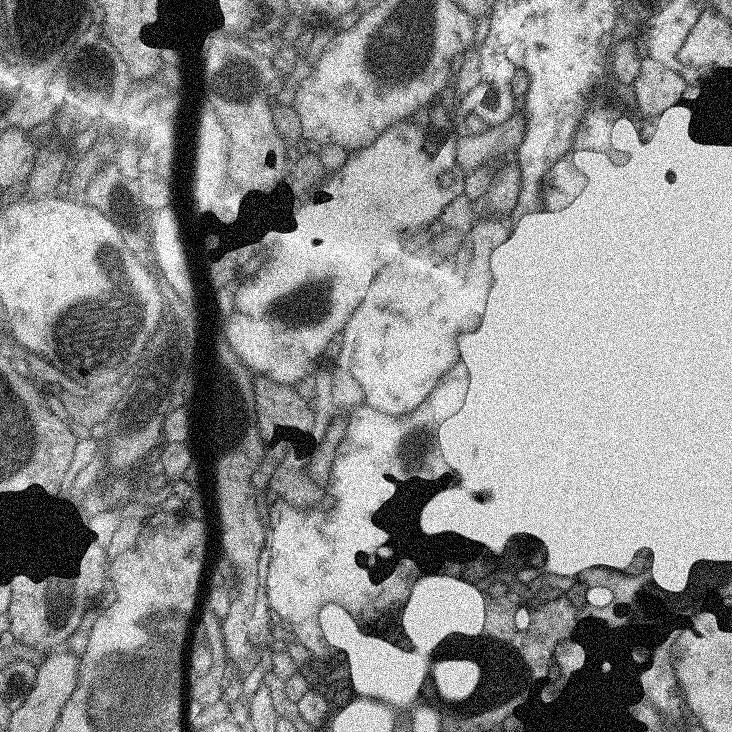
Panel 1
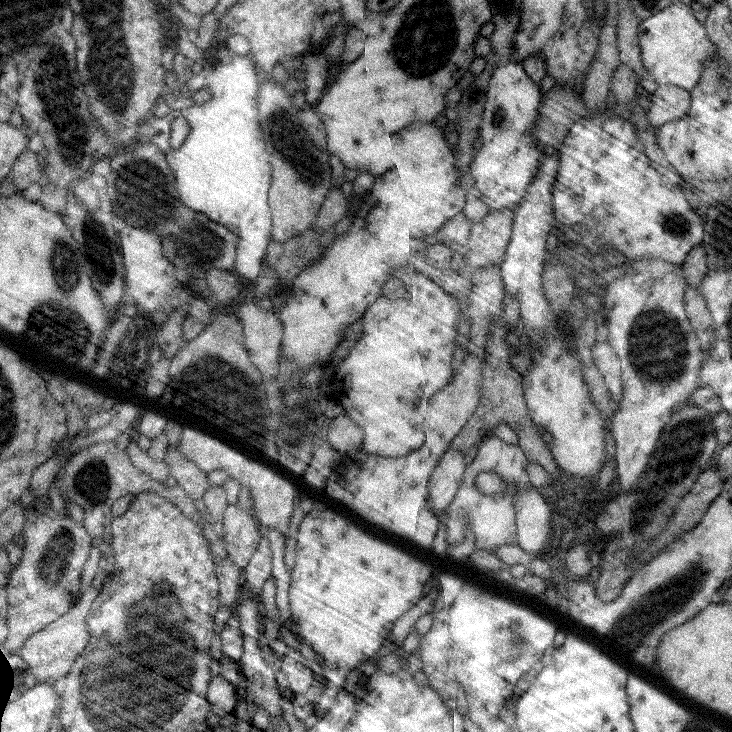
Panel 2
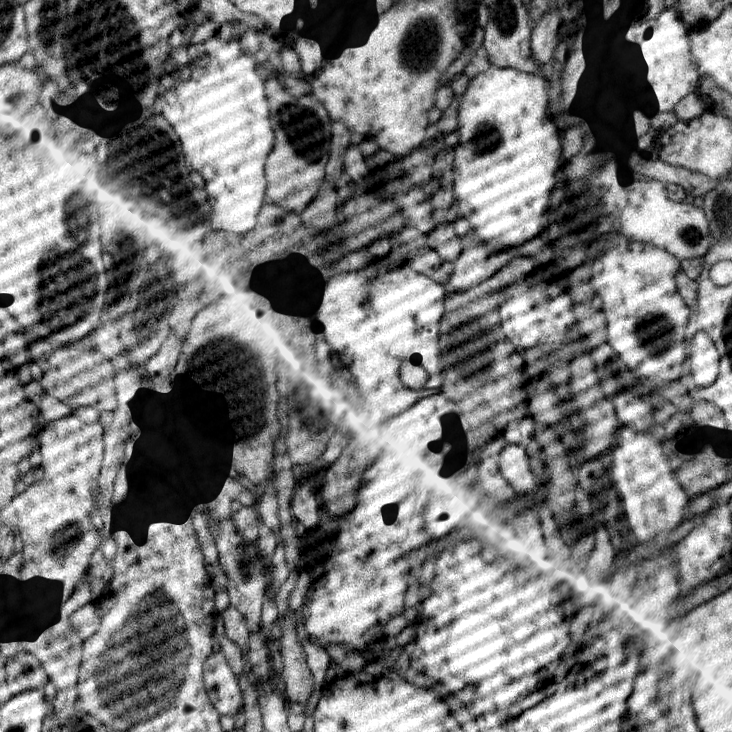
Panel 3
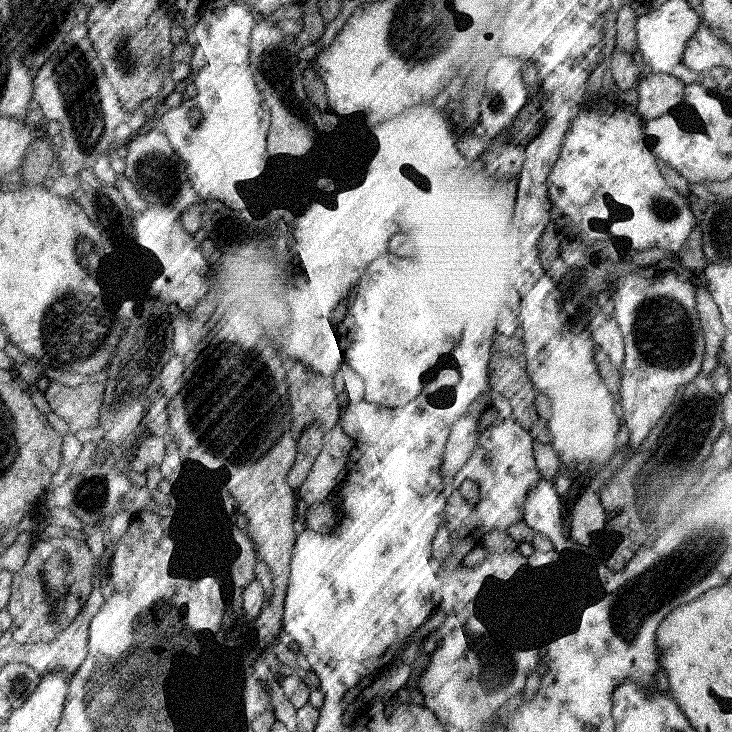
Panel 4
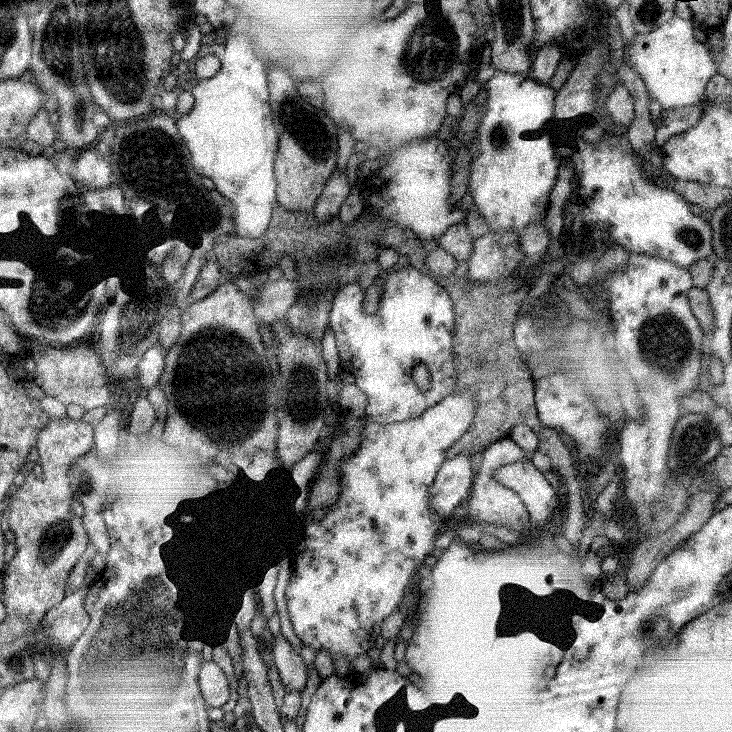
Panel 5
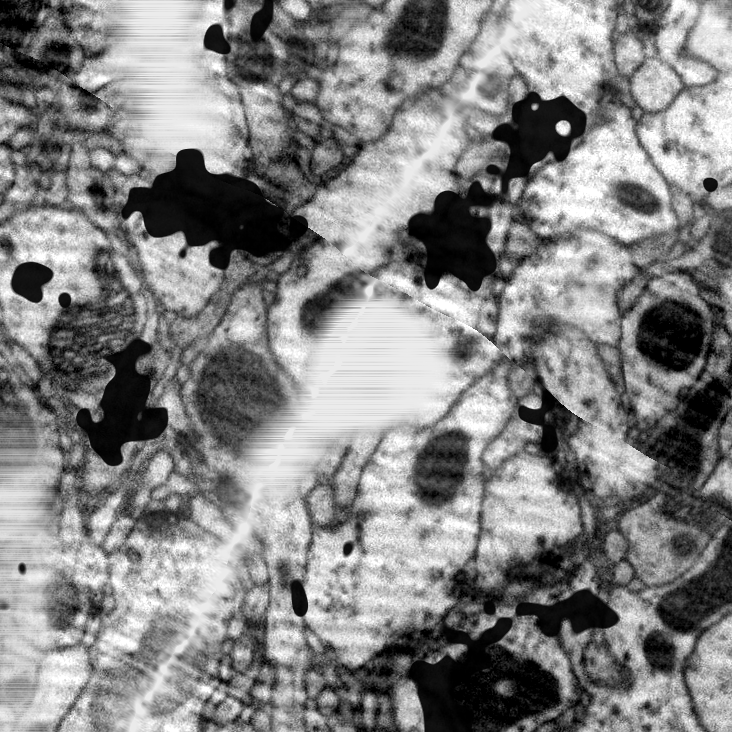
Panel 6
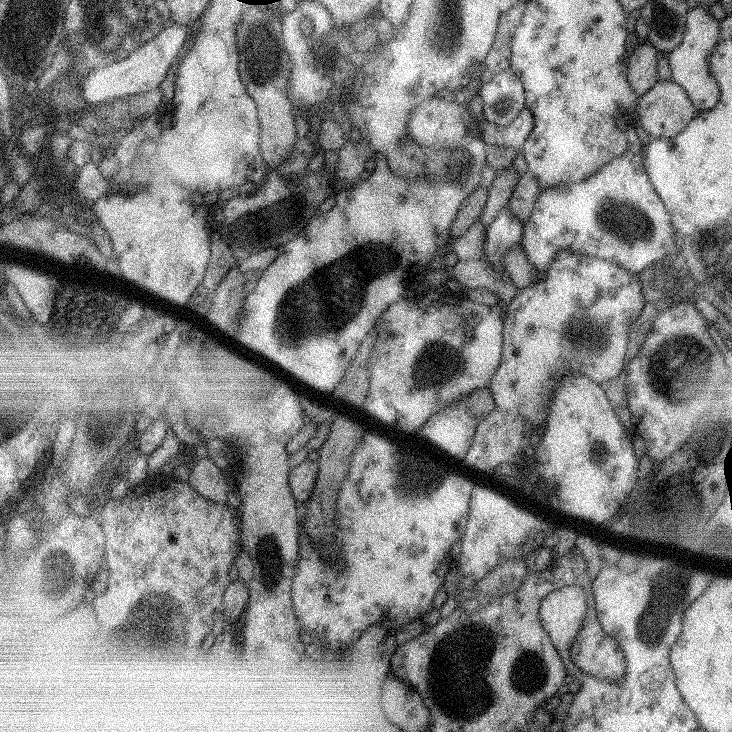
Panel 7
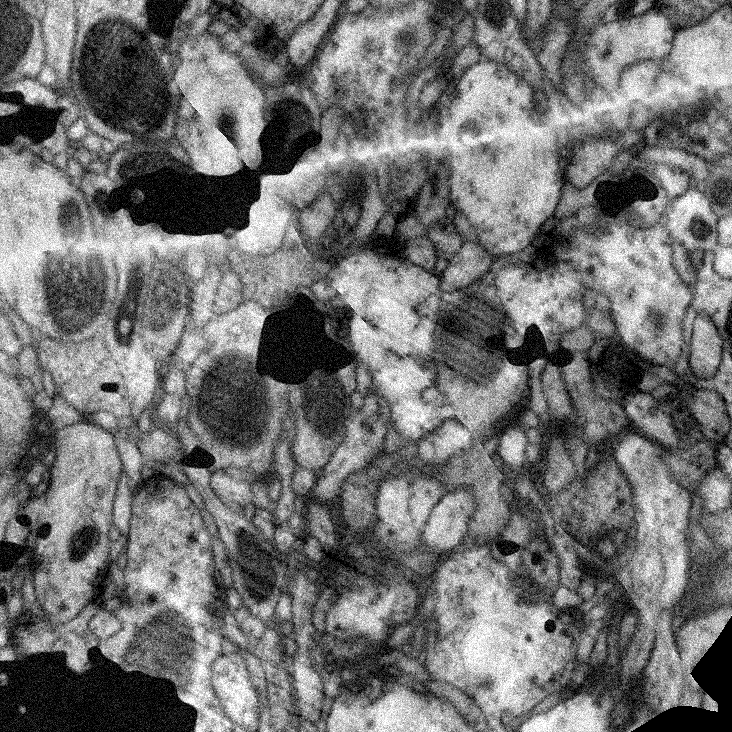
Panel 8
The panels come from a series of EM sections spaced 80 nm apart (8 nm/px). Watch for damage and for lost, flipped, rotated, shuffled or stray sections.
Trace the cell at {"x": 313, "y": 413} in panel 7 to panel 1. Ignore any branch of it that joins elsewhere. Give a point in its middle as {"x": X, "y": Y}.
{"x": 282, "y": 414}

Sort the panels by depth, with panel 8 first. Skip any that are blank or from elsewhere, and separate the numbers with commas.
8, 3, 5, 2, 4, 1, 6, 7

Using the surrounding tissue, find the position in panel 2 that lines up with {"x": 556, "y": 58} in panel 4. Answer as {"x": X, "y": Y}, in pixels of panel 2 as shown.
{"x": 560, "y": 64}

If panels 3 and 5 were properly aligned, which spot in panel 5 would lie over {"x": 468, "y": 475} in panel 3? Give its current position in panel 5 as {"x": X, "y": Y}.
{"x": 478, "y": 479}

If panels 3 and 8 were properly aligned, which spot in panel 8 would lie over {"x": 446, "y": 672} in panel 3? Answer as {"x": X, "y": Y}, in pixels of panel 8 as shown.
{"x": 458, "y": 680}

